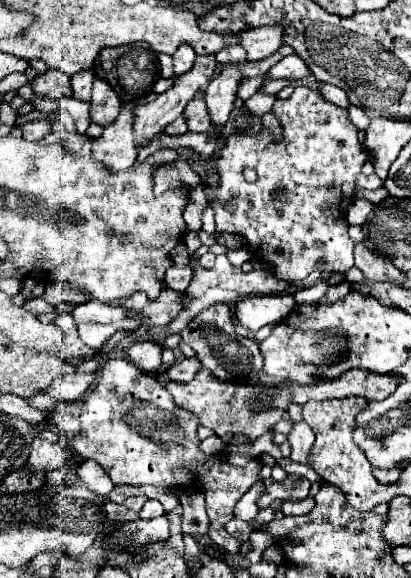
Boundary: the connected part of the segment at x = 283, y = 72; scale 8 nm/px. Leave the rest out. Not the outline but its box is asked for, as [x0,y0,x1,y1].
[268,54,310,80]

